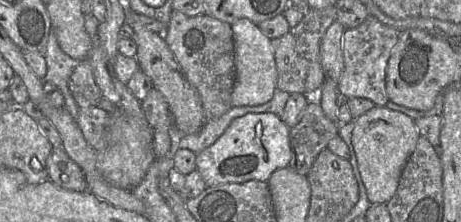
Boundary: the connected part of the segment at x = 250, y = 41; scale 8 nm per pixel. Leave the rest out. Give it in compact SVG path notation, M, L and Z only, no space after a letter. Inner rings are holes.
M241 18L231 24L234 40L234 61L236 82L231 97L232 107L255 106L269 102L274 94L277 81L277 69L271 40L260 30L258 24L247 18Z

